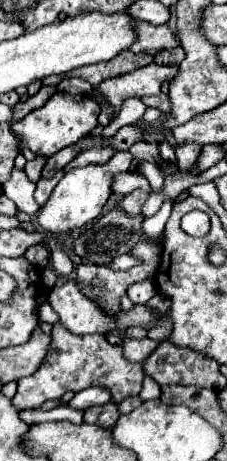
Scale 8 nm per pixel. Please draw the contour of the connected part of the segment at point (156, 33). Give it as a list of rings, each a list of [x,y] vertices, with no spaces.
[[[138,20],[136,24],[136,42],[130,46],[130,50],[134,50],[136,54],[140,52],[162,52],[168,48],[176,48],[180,46],[178,38],[174,36],[174,32],[170,32],[170,28],[164,26],[152,26],[148,22]]]

